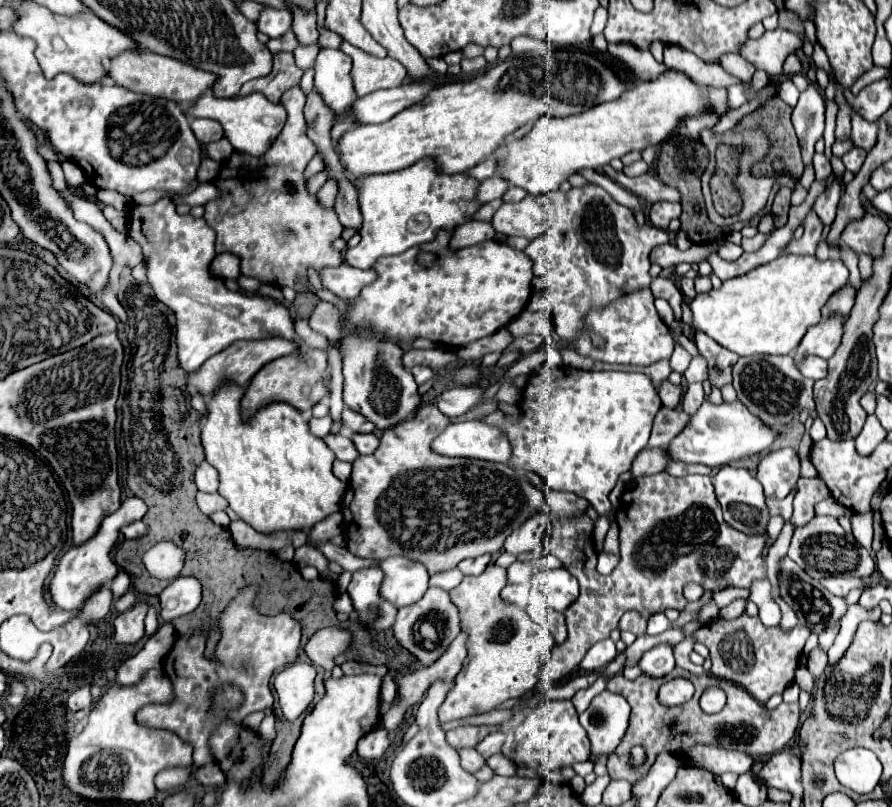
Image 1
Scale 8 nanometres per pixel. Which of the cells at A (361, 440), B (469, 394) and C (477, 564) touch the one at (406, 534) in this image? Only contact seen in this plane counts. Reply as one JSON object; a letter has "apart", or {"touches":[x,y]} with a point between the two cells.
{"A":{"touches":[375,450]},"B":{"touches":[439,409]},"C":{"touches":[473,557]}}

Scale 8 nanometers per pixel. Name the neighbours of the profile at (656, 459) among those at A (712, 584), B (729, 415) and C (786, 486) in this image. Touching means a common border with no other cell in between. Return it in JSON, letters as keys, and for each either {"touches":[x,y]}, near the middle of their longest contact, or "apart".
{"A":{"touches":[648,475]},"B":{"touches":[667,454]},"C":"apart"}

